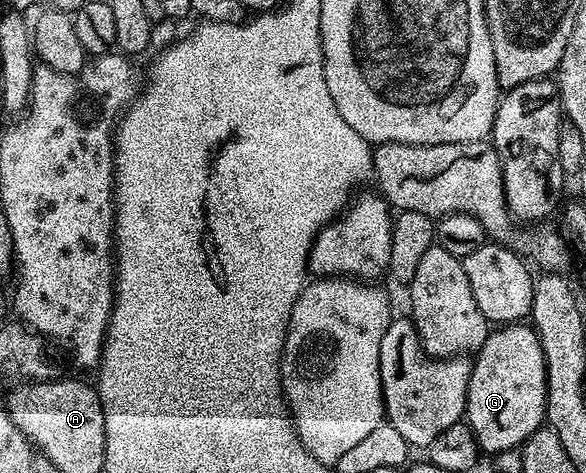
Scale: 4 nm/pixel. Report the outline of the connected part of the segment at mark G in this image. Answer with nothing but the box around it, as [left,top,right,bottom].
[464,321,547,452]

